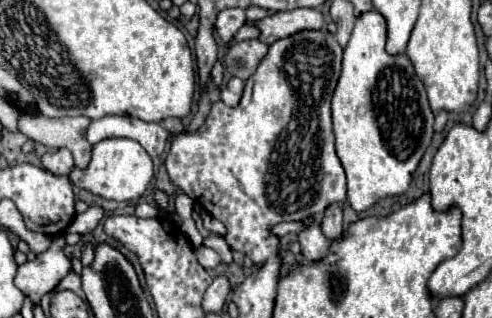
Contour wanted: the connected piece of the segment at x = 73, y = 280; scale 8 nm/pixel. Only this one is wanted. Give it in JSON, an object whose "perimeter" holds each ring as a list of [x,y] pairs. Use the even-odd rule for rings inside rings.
{"perimeter":[[[71,270],[57,286],[57,290],[73,290],[75,294],[79,294],[83,298],[83,290],[81,290],[81,278],[75,274],[75,270]]]}

